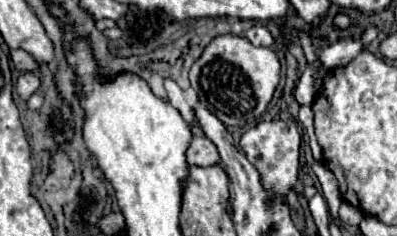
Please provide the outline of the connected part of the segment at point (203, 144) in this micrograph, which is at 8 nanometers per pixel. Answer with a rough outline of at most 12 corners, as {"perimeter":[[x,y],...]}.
{"perimeter":[[201,135],[191,139],[189,165],[219,163],[217,147]]}

